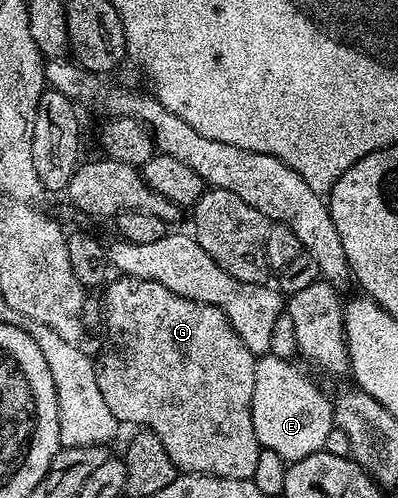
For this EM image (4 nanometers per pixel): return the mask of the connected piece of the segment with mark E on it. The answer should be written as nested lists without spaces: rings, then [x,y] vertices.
[[[273,354],[259,355],[254,365],[254,393],[252,394],[252,426],[259,445],[268,450],[276,450],[280,458],[293,462],[308,458],[308,454],[323,451],[328,442],[328,434],[334,429],[334,400],[326,397],[318,389],[318,384],[306,372],[294,365],[295,361]]]

